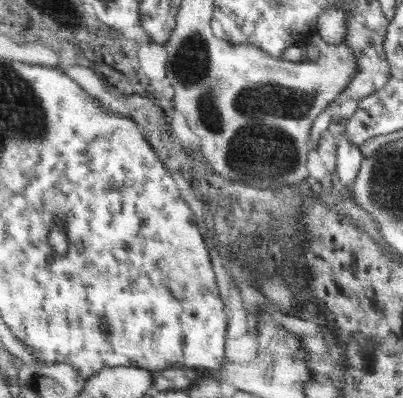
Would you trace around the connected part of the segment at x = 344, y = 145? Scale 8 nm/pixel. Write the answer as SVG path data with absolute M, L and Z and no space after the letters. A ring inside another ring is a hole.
M345 135L337 137L337 149L335 152L336 168L340 183L352 186L364 159L359 146L348 142Z

